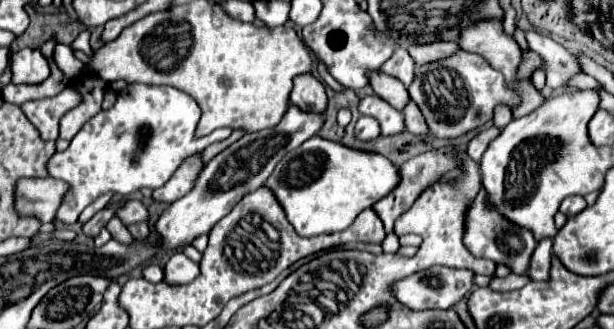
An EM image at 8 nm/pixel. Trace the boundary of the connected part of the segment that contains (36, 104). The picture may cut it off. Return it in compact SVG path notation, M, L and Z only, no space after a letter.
M67 86L61 93L52 98L39 98L21 104L27 120L39 130L43 140L57 140L57 126L63 112L71 110L81 102L76 90Z

